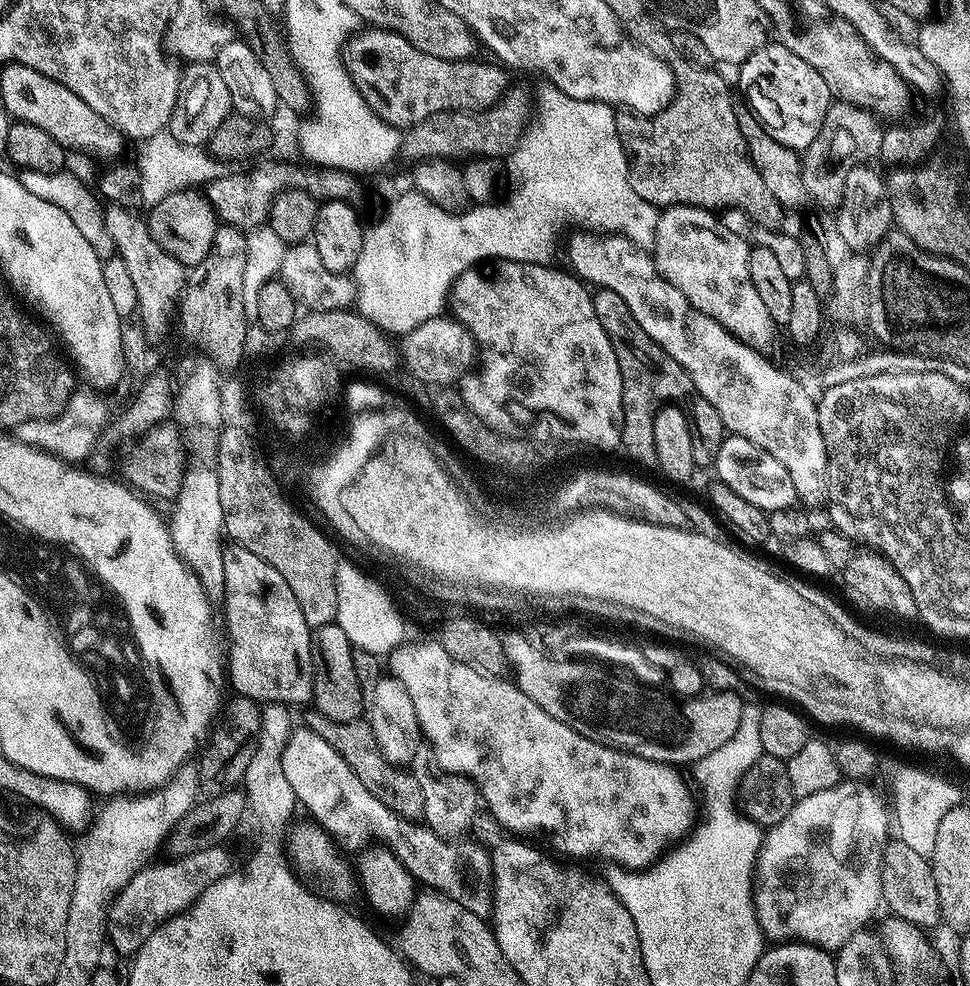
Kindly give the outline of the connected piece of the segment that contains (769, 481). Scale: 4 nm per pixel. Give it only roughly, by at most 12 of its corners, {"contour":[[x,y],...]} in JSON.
{"contour":[[727,435],[717,479],[770,513],[798,500],[786,466]]}

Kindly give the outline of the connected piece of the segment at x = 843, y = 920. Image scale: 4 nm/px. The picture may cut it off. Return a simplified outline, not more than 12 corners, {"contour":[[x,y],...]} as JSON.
{"contour":[[845,779],[765,831],[769,941],[835,950],[882,908],[890,804]]}

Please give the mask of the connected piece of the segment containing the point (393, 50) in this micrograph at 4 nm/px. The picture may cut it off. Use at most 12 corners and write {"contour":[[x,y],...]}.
{"contour":[[364,26],[343,59],[369,110],[399,130],[480,112],[499,63],[434,58]]}

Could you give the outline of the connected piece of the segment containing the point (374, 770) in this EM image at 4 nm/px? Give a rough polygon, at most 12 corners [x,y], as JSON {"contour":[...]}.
{"contour":[[309,710],[362,786],[405,820],[423,817],[422,786],[381,754],[367,719]]}

